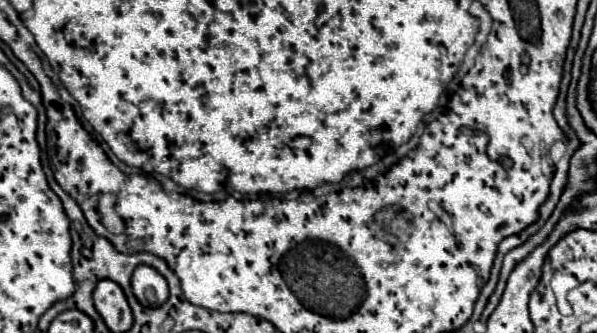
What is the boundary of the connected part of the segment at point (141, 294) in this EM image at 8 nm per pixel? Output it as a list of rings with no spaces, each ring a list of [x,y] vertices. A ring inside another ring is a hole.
[[[140,265],[132,273],[132,291],[144,307],[160,307],[168,299],[166,279],[152,267]]]

